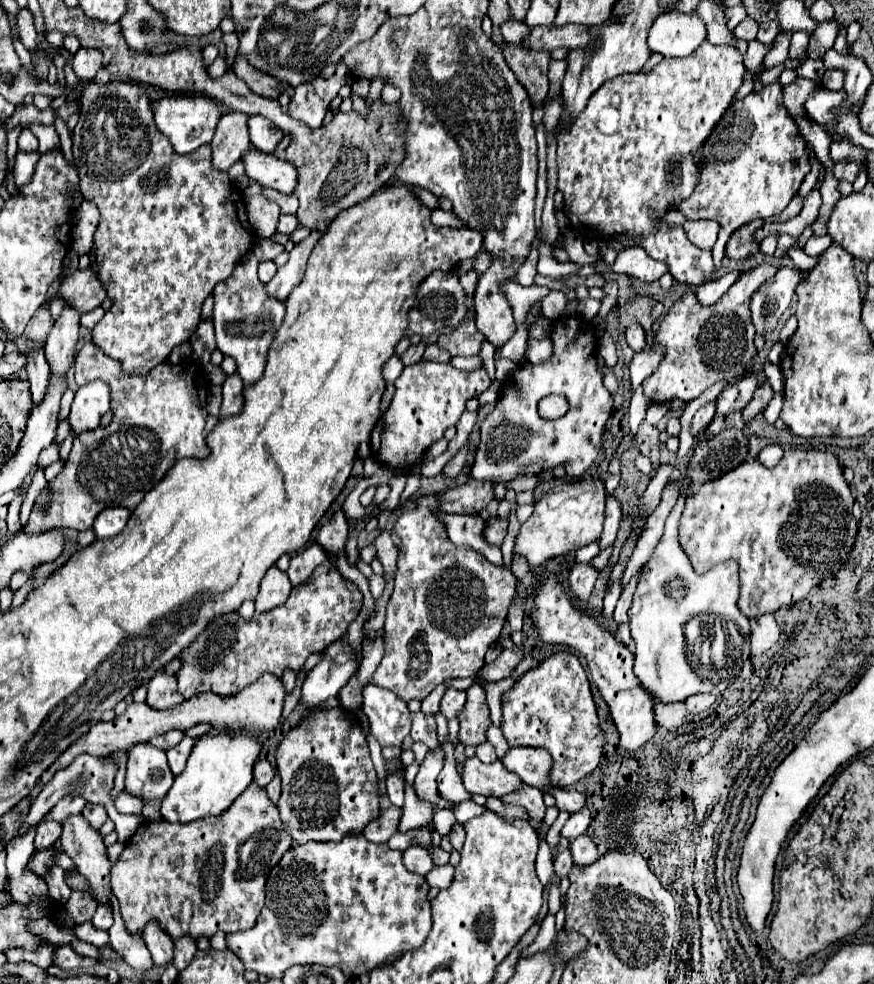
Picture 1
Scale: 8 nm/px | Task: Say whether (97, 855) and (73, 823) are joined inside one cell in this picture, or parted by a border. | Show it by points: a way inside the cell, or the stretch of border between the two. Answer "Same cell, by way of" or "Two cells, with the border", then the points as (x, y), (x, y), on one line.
Same cell, by way of (83, 838)

